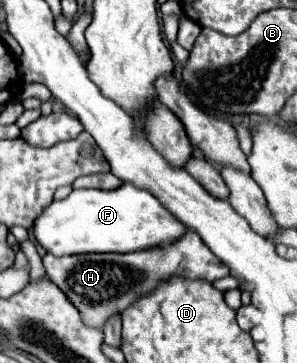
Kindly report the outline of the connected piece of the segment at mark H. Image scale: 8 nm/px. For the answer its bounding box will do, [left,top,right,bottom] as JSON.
[42,231,228,329]

